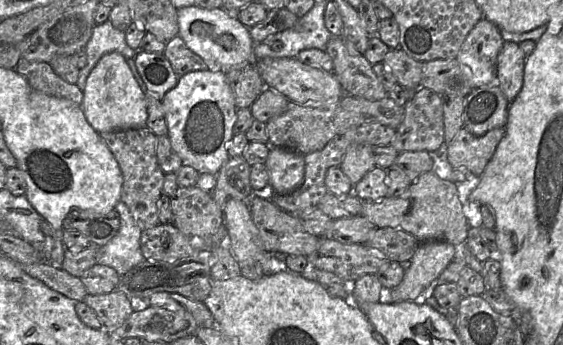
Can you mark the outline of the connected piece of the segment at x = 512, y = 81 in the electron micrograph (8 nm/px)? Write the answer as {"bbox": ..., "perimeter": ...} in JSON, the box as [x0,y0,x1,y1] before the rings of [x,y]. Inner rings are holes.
{"bbox":[496,41,525,104],"perimeter":[[[511,41],[504,43],[497,57],[496,82],[509,104],[522,88],[525,60],[519,45]]]}

